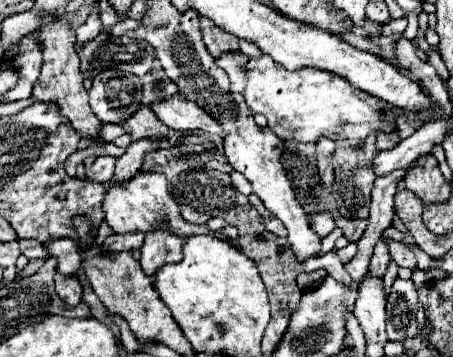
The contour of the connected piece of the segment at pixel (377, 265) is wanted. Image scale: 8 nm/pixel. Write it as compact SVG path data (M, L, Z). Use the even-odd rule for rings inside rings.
M383 241L377 243L375 247L375 253L373 253L373 259L371 259L371 265L369 265L369 277L377 277L377 279L383 279L385 277L385 271L391 263L391 257L389 257L389 249Z

